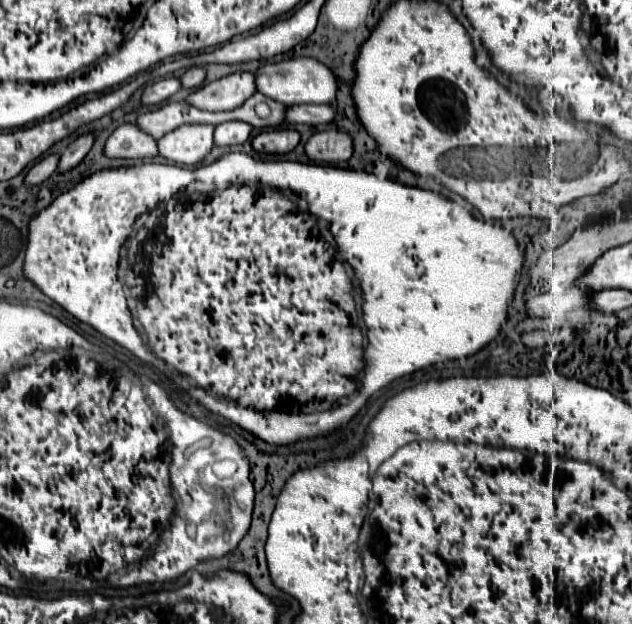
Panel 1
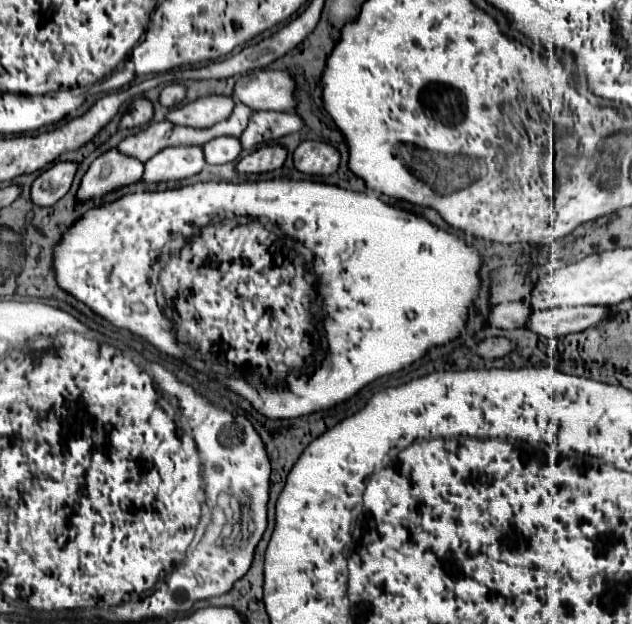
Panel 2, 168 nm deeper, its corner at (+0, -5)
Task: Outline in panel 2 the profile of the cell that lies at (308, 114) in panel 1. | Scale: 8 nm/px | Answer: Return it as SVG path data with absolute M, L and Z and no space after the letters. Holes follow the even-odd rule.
M256 111L250 117L246 131L240 141L244 149L262 145L268 141L278 141L284 135L296 133L304 127L304 121L298 113L280 113L280 111Z

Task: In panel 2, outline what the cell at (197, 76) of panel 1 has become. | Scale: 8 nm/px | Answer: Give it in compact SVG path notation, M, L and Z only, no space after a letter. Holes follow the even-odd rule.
M172 83L166 85L160 93L160 103L166 107L176 107L186 99L186 85L184 83Z

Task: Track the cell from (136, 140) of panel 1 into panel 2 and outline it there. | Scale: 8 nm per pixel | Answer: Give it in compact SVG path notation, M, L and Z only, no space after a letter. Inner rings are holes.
M110 149L96 157L90 169L86 171L82 185L78 189L78 199L86 201L92 197L102 197L112 189L140 181L142 175L144 175L142 161L136 161L134 157L128 157L118 149Z

